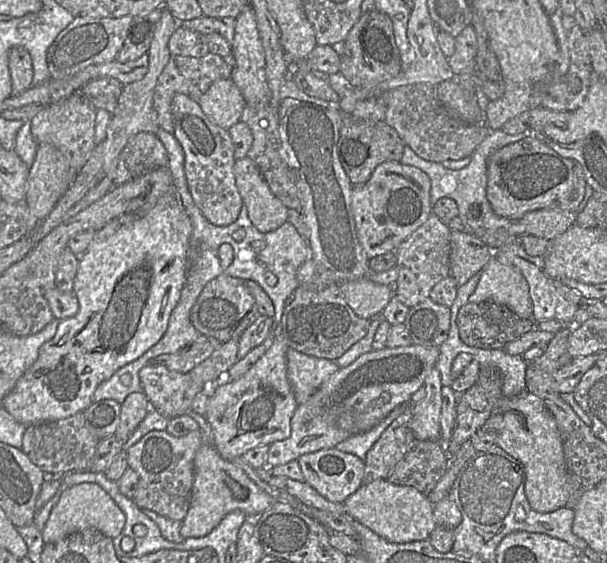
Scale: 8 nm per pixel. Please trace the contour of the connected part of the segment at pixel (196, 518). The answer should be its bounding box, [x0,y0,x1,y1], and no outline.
[181,442,277,538]

